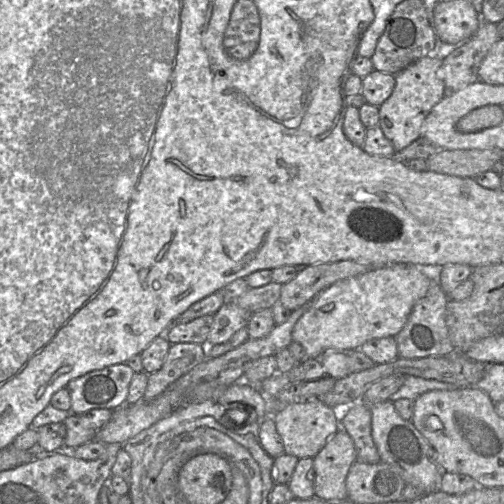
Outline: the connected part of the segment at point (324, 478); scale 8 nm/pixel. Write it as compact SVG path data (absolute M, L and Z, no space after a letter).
M340 428L313 458L314 497L346 500L346 477L356 459L352 438Z

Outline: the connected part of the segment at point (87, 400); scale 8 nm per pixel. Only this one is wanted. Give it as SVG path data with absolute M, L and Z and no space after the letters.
M126 363L91 371L71 380L66 388L71 396L73 414L92 409L116 410L126 403L130 382L135 372Z

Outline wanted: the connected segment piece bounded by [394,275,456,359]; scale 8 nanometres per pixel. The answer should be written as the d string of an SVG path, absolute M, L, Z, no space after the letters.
M433 275L433 281L427 294L414 306L406 325L394 336L400 358L425 358L449 355L456 352L450 340L446 324L446 307L448 300L447 294L442 290L436 276Z

